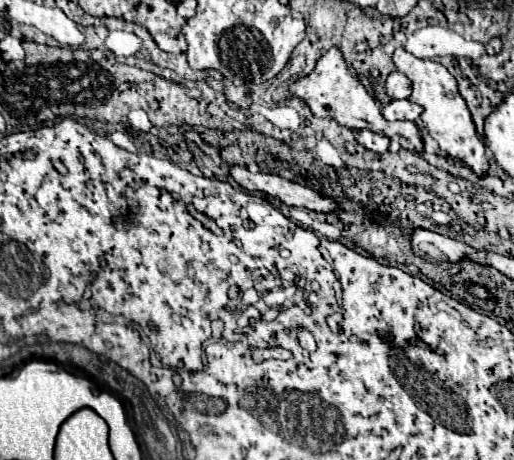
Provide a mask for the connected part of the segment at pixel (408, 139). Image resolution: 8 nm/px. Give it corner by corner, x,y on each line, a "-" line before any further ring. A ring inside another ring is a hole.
331,48
327,54
323,54
319,58
315,70
309,76
297,80
291,86
291,92
297,98
301,98
303,102
307,102
311,112
317,118
333,118
341,126
347,126
351,130
365,130
367,128
367,130
371,130
375,134
383,134
383,136
399,142
409,152
421,154
425,150
421,134
419,134
419,130
417,130
417,126
413,122
389,122
389,120
383,118
383,114
379,110
381,104
377,104
367,94
367,90
359,84
359,80
355,76
351,76
351,72
347,70
345,60
343,60
343,56
341,56
341,52
337,48

